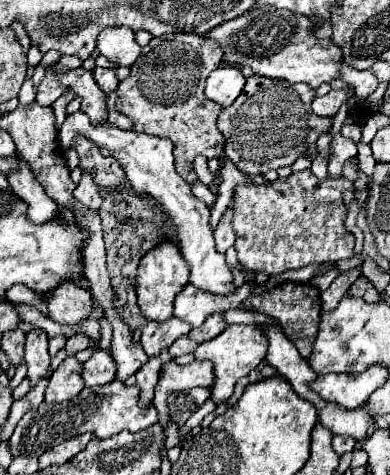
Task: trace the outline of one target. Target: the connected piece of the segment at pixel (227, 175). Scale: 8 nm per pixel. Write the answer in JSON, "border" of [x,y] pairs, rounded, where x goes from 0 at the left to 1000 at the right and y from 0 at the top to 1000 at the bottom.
{"border":[[[572,337],[572,349],[562,358],[562,404],[556,404],[556,425],[541,438],[541,480],[556,476],[567,451],[582,442],[587,421],[597,417],[597,400],[613,387],[644,387],[644,379],[592,341],[592,337]]]}

